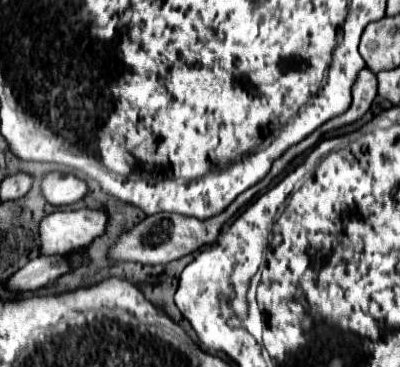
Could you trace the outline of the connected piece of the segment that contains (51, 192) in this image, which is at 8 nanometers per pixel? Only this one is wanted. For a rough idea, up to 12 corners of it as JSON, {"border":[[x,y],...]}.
{"border":[[48,173],[42,193],[48,203],[72,205],[86,197],[86,181]]}

